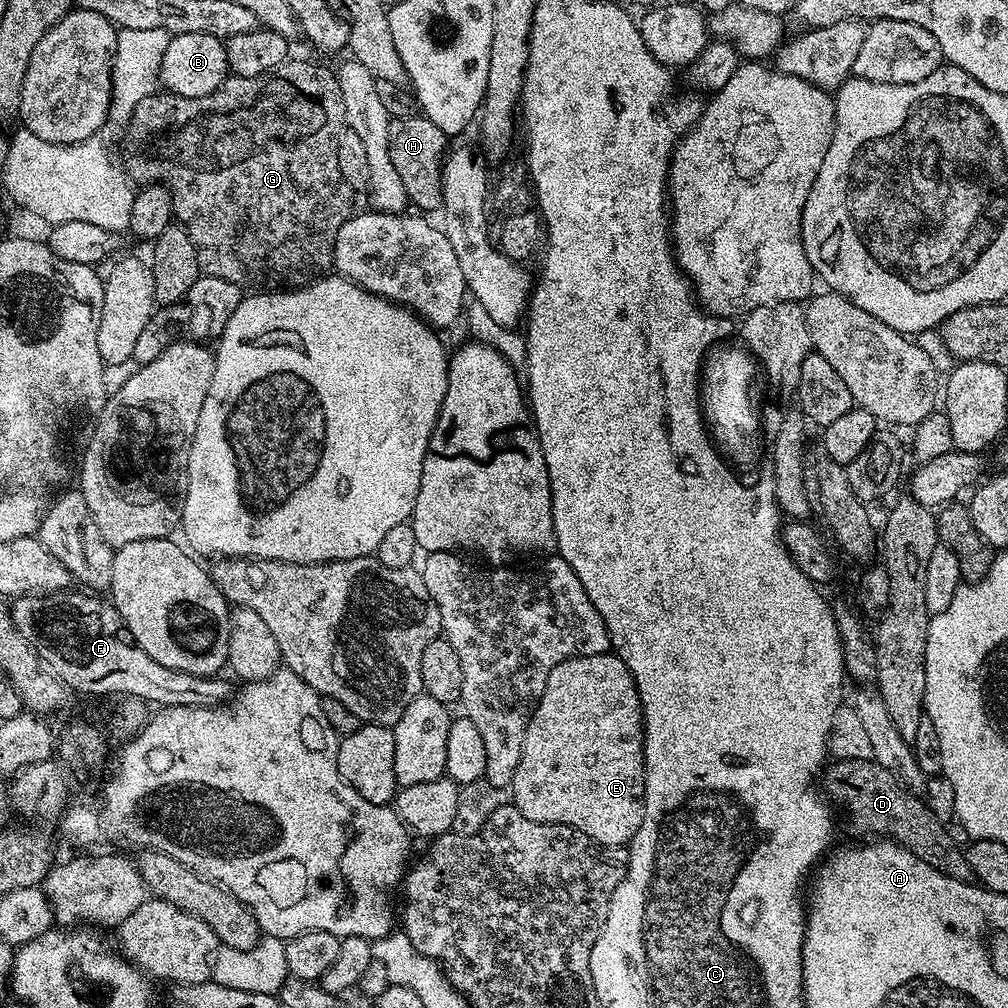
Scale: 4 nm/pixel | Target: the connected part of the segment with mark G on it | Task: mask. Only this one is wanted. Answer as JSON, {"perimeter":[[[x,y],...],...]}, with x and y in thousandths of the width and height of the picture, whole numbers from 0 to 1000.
{"perimeter":[[[287,58],[283,60],[281,63],[276,64],[272,69],[261,71],[259,75],[253,75],[252,77],[244,77],[243,75],[236,75],[233,73],[227,74],[226,78],[220,81],[220,85],[216,85],[216,89],[212,89],[200,97],[185,97],[184,95],[172,95],[170,93],[156,93],[149,97],[145,97],[139,101],[133,109],[133,113],[127,122],[121,139],[122,143],[124,142],[124,153],[131,158],[131,167],[129,166],[130,174],[134,176],[136,180],[139,178],[139,181],[142,181],[143,183],[163,183],[169,188],[169,192],[171,193],[172,215],[174,215],[174,217],[178,219],[178,221],[188,232],[188,236],[196,248],[196,264],[201,273],[211,274],[212,276],[224,276],[224,280],[232,280],[246,288],[289,288],[292,286],[300,286],[302,283],[310,281],[311,278],[317,277],[318,274],[322,273],[322,271],[330,265],[332,237],[335,234],[335,228],[339,227],[339,222],[343,220],[351,210],[351,206],[349,206],[349,194],[351,194],[351,188],[342,181],[341,174],[337,168],[337,145],[339,142],[339,136],[337,136],[337,134],[339,134],[340,131],[343,131],[341,102],[339,101],[339,89],[333,80],[332,70],[330,70],[328,66],[326,68],[320,67],[317,63],[305,63],[302,60]]]}

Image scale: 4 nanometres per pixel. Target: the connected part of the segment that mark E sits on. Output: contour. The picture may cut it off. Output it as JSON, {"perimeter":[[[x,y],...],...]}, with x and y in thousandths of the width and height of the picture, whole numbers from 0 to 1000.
{"perimeter":[[[603,647],[592,651],[567,651],[546,665],[546,673],[542,673],[542,685],[538,685],[538,692],[532,697],[532,703],[528,705],[528,711],[522,720],[522,732],[518,736],[518,756],[514,756],[514,764],[510,764],[506,789],[507,797],[512,799],[515,806],[522,808],[526,815],[557,817],[569,823],[577,823],[577,827],[584,829],[589,836],[604,843],[626,838],[639,811],[639,709],[631,678],[625,665],[621,665],[621,657],[617,657],[617,653]]]}

